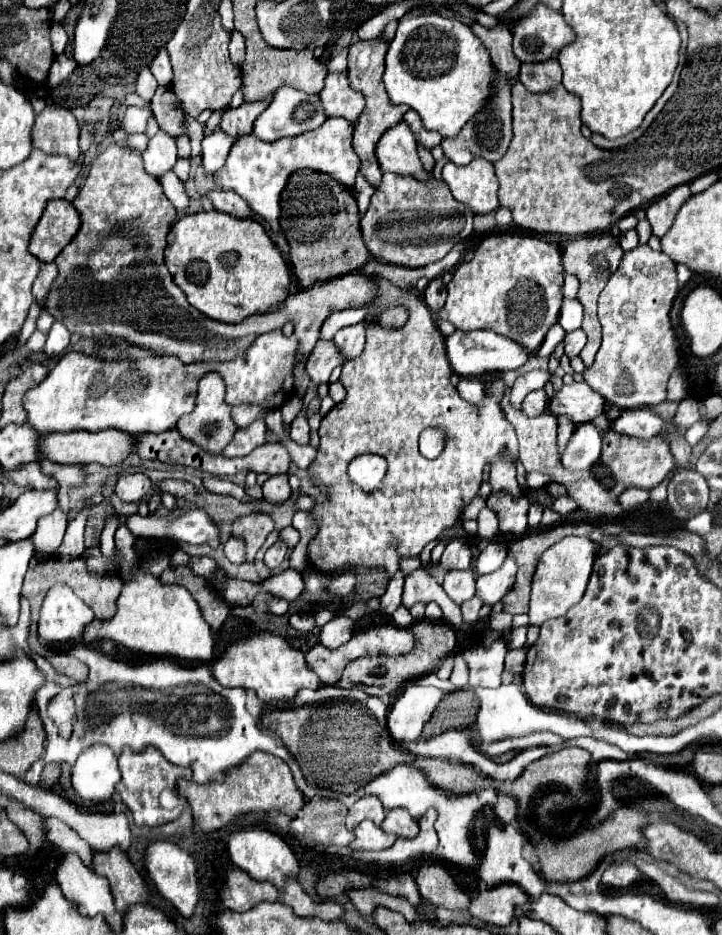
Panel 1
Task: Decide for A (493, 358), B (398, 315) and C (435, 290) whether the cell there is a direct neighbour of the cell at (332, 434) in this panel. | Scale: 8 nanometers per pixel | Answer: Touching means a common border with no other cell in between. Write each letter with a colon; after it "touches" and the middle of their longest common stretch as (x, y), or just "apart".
A: touches (447, 356)
B: touches (386, 309)
C: touches (426, 304)

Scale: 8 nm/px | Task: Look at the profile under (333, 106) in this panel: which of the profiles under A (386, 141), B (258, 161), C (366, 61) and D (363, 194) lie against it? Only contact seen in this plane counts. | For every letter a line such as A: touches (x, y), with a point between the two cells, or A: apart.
A: apart
B: touches (342, 118)
C: touches (360, 92)
D: apart

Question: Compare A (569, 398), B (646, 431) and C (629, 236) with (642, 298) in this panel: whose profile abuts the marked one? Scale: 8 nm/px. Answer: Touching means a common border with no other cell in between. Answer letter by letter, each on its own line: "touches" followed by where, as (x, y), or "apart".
A: touches (594, 389)
B: touches (632, 408)
C: touches (632, 249)

